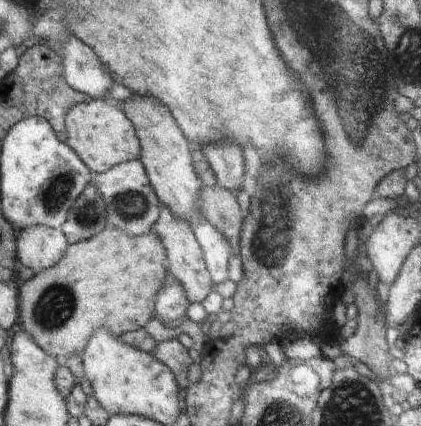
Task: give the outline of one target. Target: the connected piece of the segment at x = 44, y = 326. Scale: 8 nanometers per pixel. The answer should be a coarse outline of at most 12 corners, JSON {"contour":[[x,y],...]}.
{"contour":[[107,224],[18,283],[19,319],[64,364],[155,315],[156,235]]}

